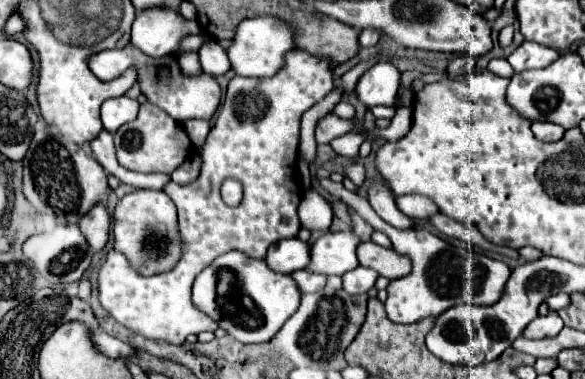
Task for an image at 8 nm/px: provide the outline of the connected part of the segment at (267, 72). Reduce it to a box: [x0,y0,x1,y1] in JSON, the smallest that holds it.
[226,16,294,78]

